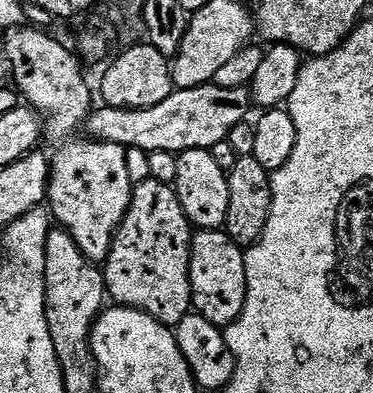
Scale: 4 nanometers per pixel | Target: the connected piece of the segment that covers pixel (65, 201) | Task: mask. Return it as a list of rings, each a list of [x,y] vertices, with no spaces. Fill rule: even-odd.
[[[81,137],[66,143],[50,164],[48,211],[53,222],[80,245],[80,253],[99,265],[110,256],[116,233],[128,213],[134,184],[128,177],[127,148]]]

